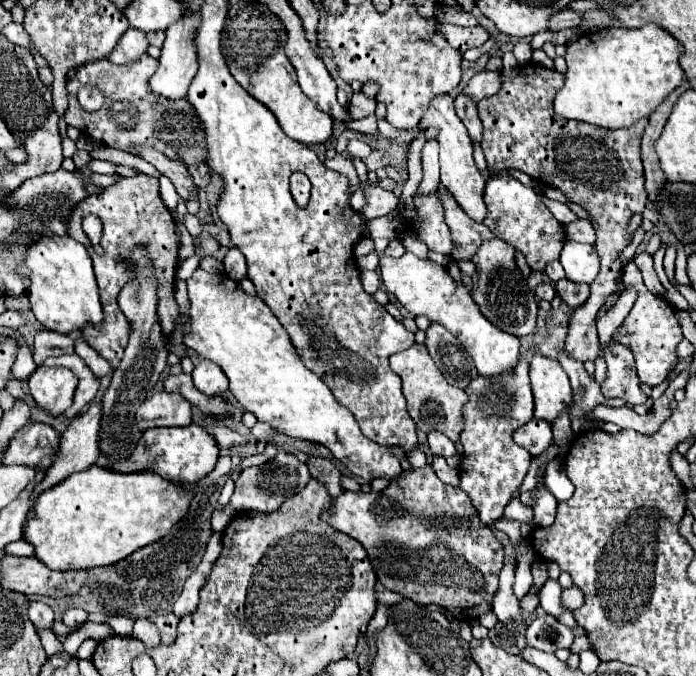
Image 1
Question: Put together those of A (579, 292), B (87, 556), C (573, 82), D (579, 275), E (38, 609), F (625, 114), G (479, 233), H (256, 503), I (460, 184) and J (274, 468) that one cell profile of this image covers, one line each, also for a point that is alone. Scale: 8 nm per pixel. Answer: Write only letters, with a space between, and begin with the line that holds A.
A
B
C F
D
E
G
H J
I

